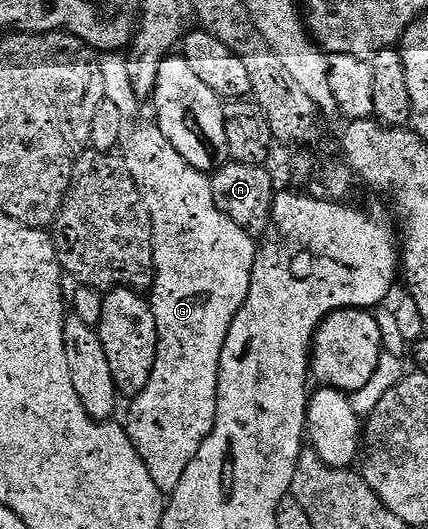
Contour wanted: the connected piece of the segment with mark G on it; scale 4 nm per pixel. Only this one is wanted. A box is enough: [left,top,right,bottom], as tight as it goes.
[101,55,255,494]

